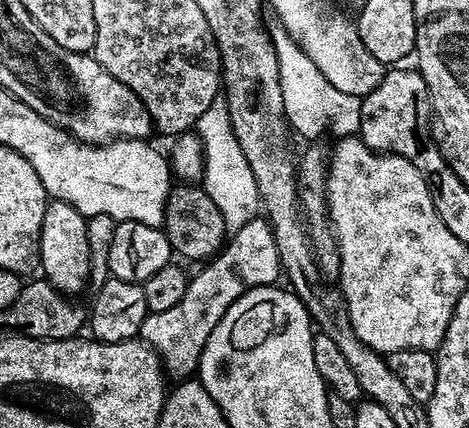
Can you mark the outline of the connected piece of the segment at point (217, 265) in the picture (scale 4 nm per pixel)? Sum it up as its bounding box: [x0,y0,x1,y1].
[139,218,282,377]

